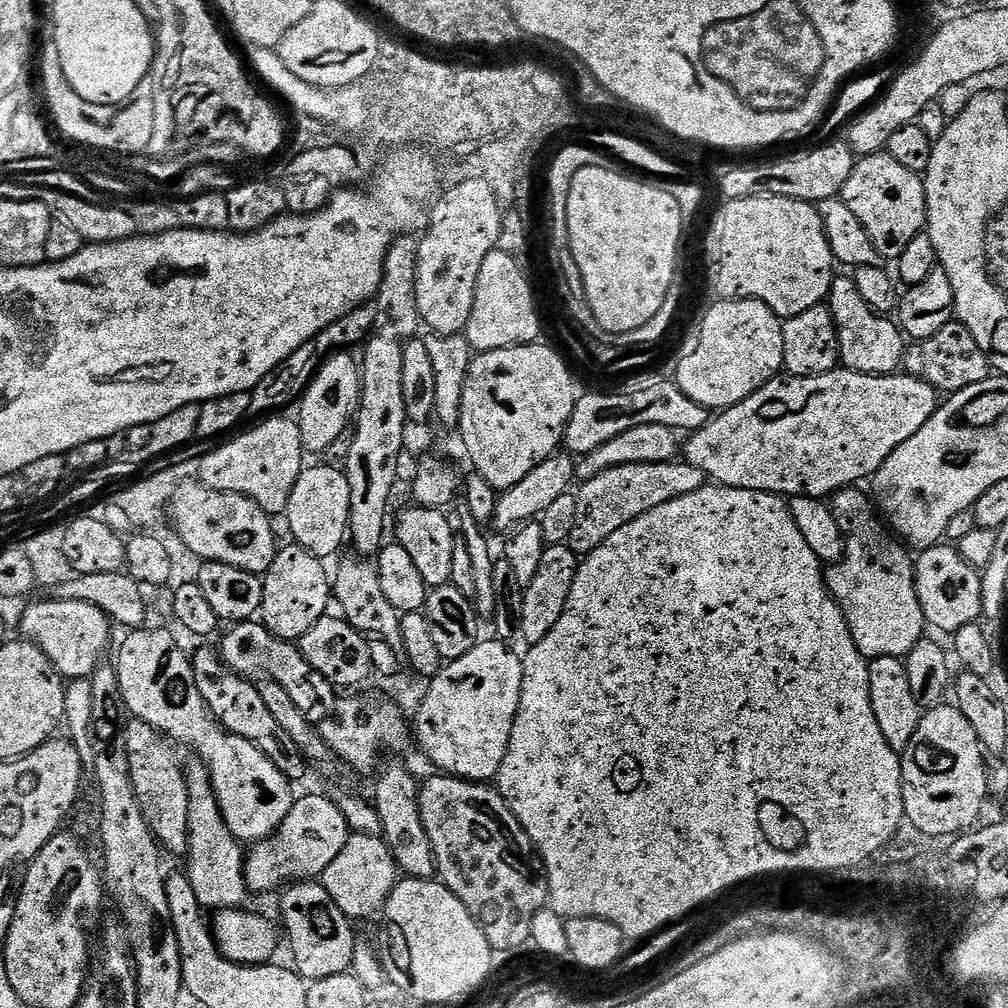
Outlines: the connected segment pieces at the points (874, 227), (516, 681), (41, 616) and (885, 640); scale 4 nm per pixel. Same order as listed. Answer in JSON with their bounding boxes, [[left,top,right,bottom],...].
[[842,154,928,262],[414,639,523,782],[19,598,114,681],[827,486,926,662]]

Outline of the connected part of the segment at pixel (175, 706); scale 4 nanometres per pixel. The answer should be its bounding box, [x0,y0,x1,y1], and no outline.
[114,627,294,842]

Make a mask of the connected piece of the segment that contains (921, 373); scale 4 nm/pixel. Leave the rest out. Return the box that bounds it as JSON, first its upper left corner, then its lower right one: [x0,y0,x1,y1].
[902,318,994,394]

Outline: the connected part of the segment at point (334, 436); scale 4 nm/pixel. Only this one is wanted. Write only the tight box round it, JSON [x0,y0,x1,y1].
[298,354,360,453]

